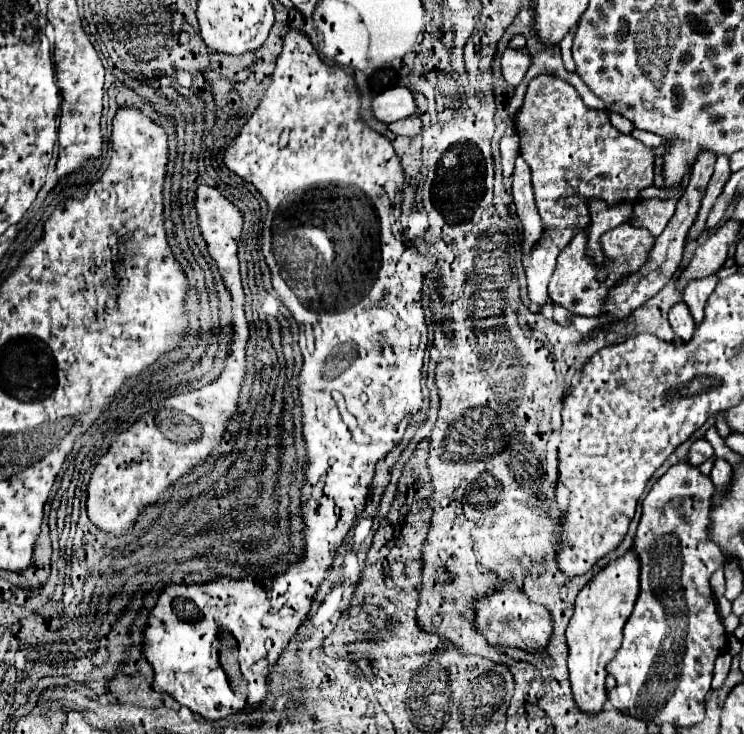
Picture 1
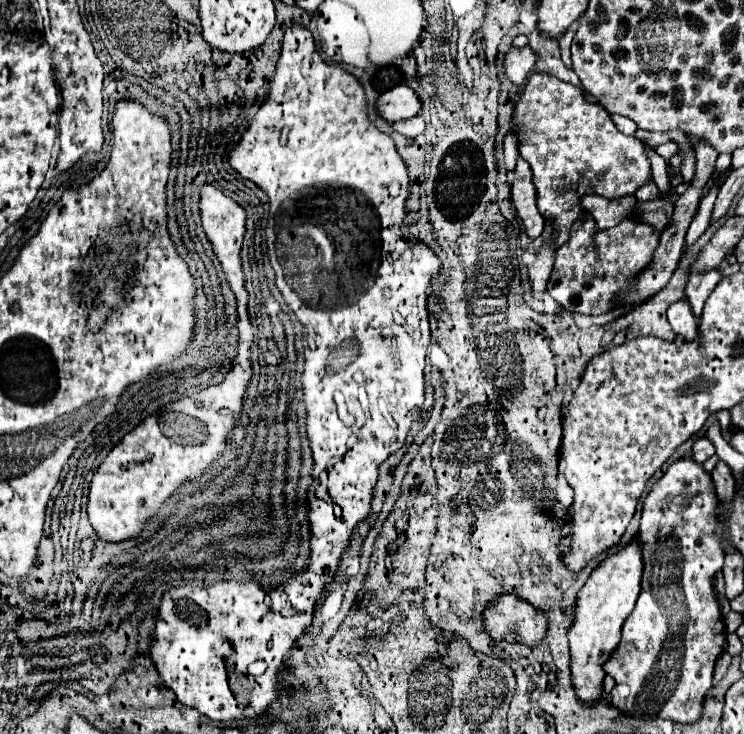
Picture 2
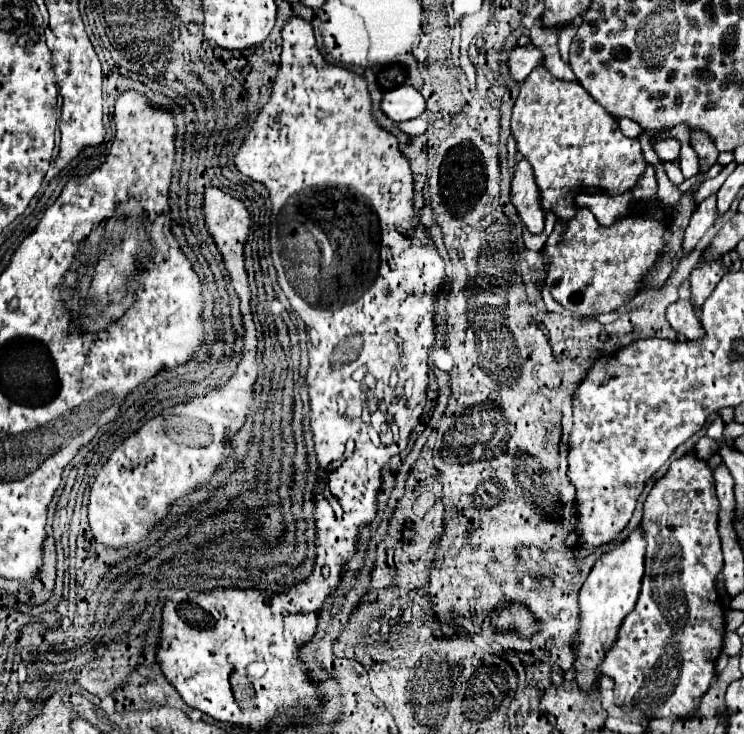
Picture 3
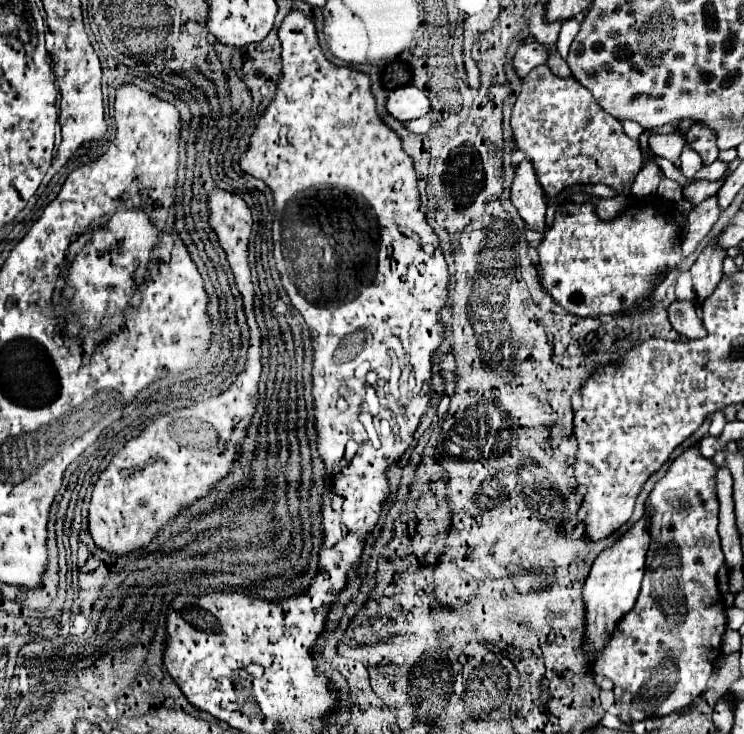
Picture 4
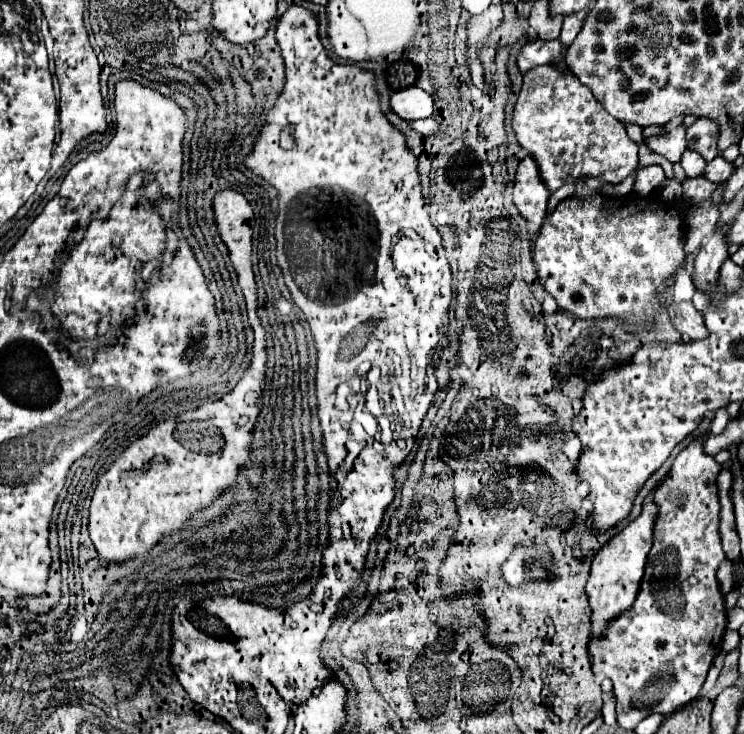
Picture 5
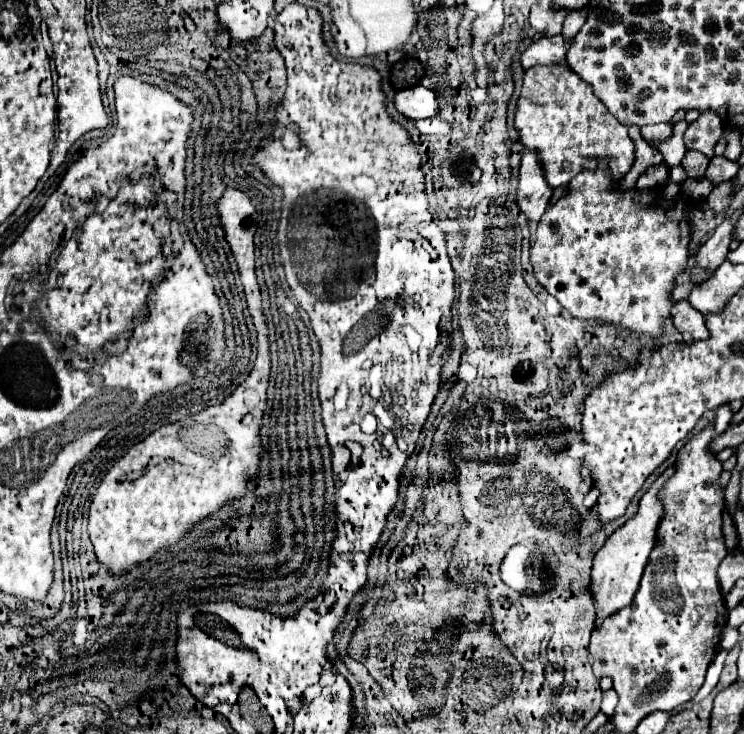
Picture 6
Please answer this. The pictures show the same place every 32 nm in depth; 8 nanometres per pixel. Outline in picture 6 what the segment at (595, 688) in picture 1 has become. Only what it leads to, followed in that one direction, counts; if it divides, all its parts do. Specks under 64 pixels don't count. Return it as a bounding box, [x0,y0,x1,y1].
[592,464,676,622]

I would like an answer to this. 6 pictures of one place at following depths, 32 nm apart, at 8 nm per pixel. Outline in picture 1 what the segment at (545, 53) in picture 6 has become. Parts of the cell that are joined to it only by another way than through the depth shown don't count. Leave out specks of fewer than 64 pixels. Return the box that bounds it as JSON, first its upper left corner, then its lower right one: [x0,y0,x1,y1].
[502,48,532,86]

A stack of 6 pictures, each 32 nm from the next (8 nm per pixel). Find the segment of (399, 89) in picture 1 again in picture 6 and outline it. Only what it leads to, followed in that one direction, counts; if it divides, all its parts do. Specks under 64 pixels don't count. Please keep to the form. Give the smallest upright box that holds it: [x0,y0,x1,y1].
[394,84,440,120]

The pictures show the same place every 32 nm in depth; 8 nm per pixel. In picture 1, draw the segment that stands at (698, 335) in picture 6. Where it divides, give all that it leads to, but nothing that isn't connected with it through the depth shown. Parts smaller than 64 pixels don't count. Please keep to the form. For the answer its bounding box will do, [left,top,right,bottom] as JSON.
[668,302,696,342]

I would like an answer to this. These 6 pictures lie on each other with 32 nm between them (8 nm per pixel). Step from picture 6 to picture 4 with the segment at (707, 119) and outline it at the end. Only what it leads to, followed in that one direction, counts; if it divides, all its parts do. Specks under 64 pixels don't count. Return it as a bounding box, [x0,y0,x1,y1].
[686,124,718,164]

